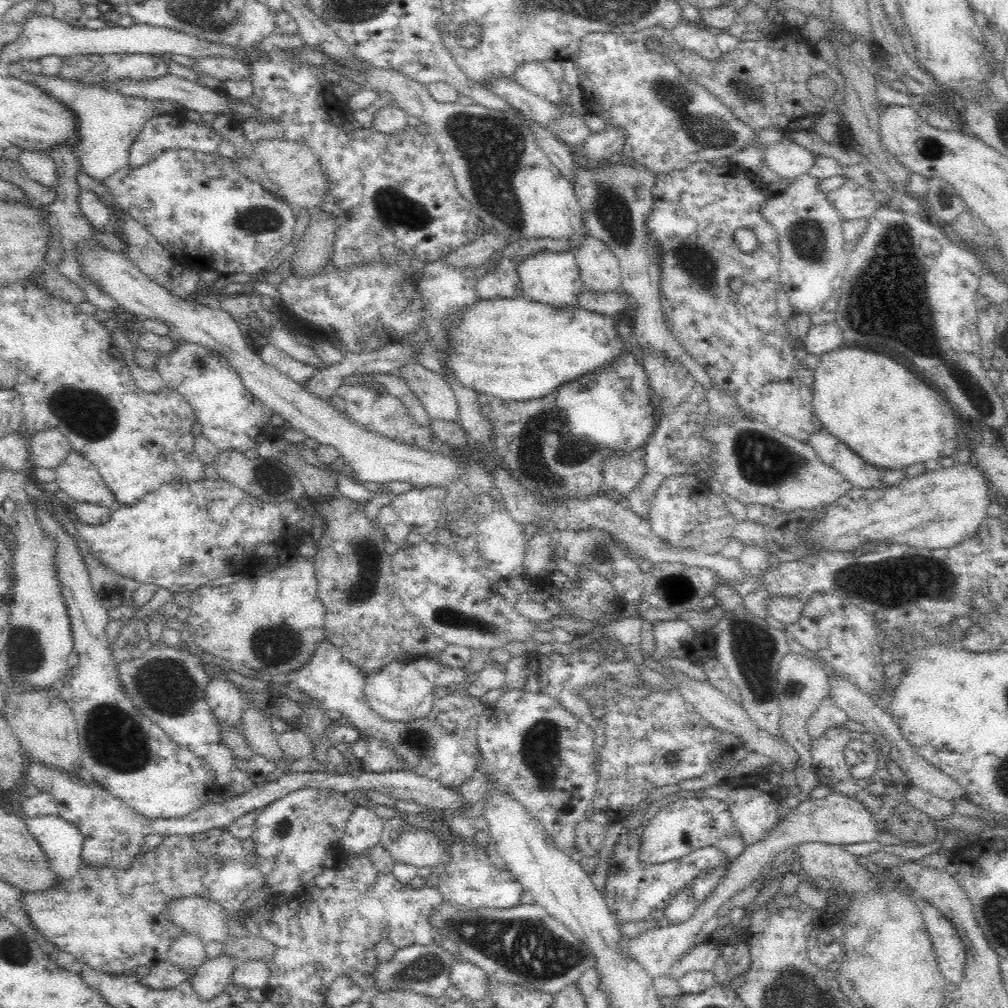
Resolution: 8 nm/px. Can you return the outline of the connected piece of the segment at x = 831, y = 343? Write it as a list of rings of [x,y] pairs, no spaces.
[[[830,321],[826,324],[811,326],[802,348],[810,354],[820,356],[844,346],[845,340],[842,331],[836,322]]]

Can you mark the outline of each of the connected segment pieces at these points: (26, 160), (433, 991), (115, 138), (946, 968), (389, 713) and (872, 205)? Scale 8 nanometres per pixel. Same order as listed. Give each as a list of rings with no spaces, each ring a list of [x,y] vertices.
[[[22,151],[17,160],[30,179],[55,190],[57,166],[46,151]]]
[[[410,945],[398,949],[390,960],[376,960],[374,987],[380,992],[410,991],[440,1001],[444,998],[446,988],[450,986],[450,966],[457,959],[462,958],[460,955],[452,956],[443,947],[436,945]]]
[[[41,72],[32,74],[32,78],[28,82],[44,91],[48,97],[54,98],[54,101],[58,99],[60,105],[66,105],[76,115],[78,142],[73,145],[73,151],[80,165],[78,172],[84,171],[86,175],[102,182],[127,165],[132,142],[149,118],[182,108],[178,102],[128,97],[98,84],[68,80],[59,75],[48,76]]]
[[[915,899],[935,950],[938,968],[946,982],[958,984],[963,979],[966,951],[956,927],[935,906]]]
[[[394,661],[366,676],[364,694],[372,711],[379,716],[390,721],[411,722],[432,711],[433,687],[413,661]]]
[[[847,179],[839,188],[827,192],[826,199],[843,221],[866,219],[884,202],[880,195],[852,179]]]

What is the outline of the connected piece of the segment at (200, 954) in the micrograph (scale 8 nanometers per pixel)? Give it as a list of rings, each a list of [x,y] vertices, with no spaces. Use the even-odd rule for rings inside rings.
[[[186,933],[172,941],[166,960],[178,969],[185,971],[199,967],[206,962],[206,952],[204,951],[205,942],[202,942],[196,935]]]

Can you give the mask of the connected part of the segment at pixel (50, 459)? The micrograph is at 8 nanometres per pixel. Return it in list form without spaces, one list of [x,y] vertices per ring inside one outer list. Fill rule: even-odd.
[[[46,428],[27,439],[29,459],[42,468],[56,468],[72,451],[70,441],[57,428]]]

